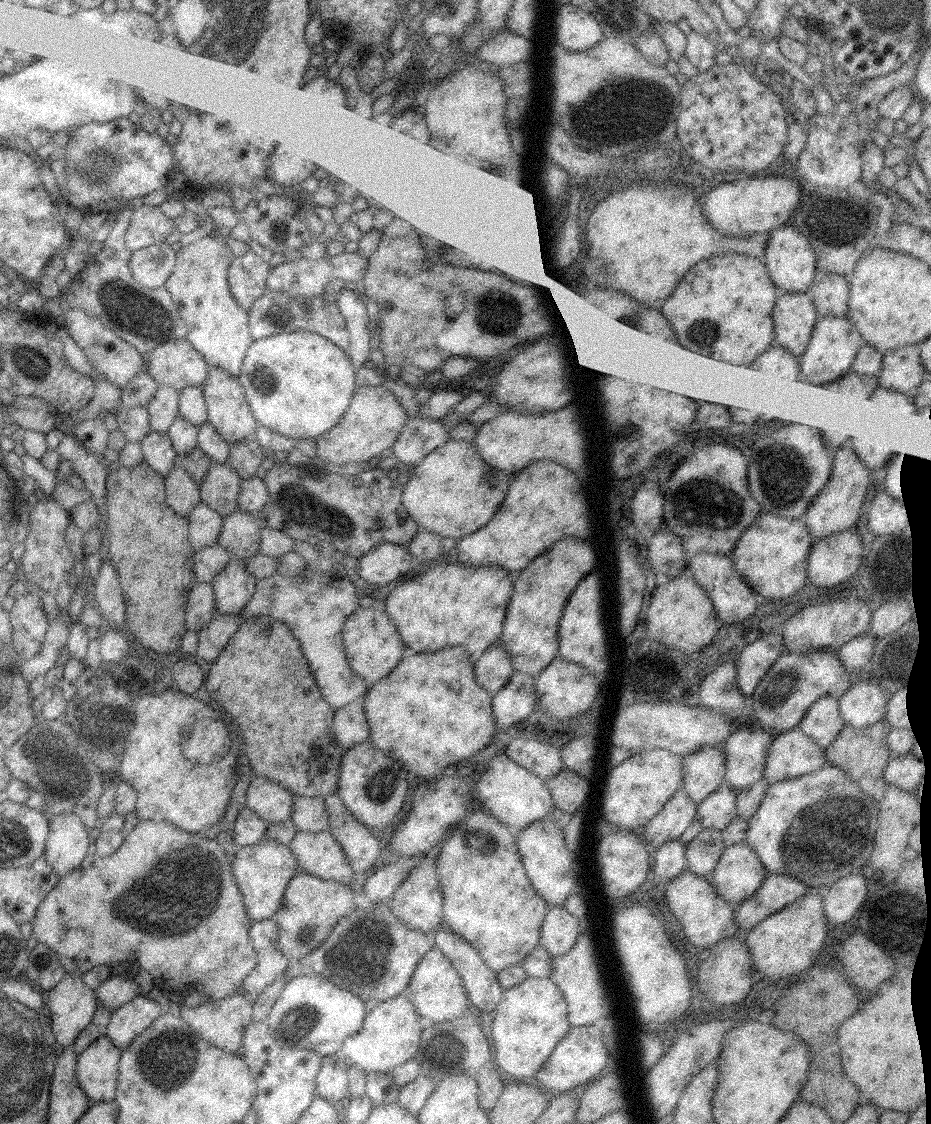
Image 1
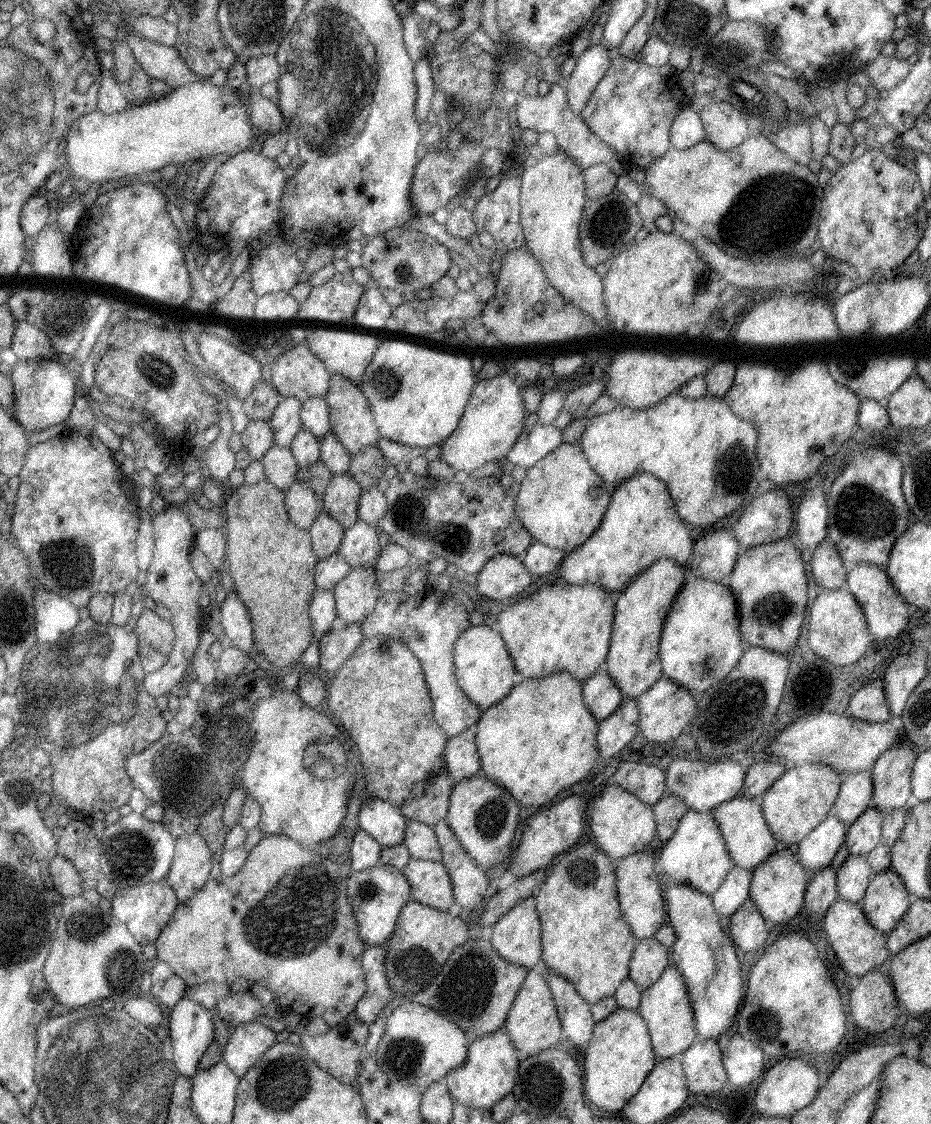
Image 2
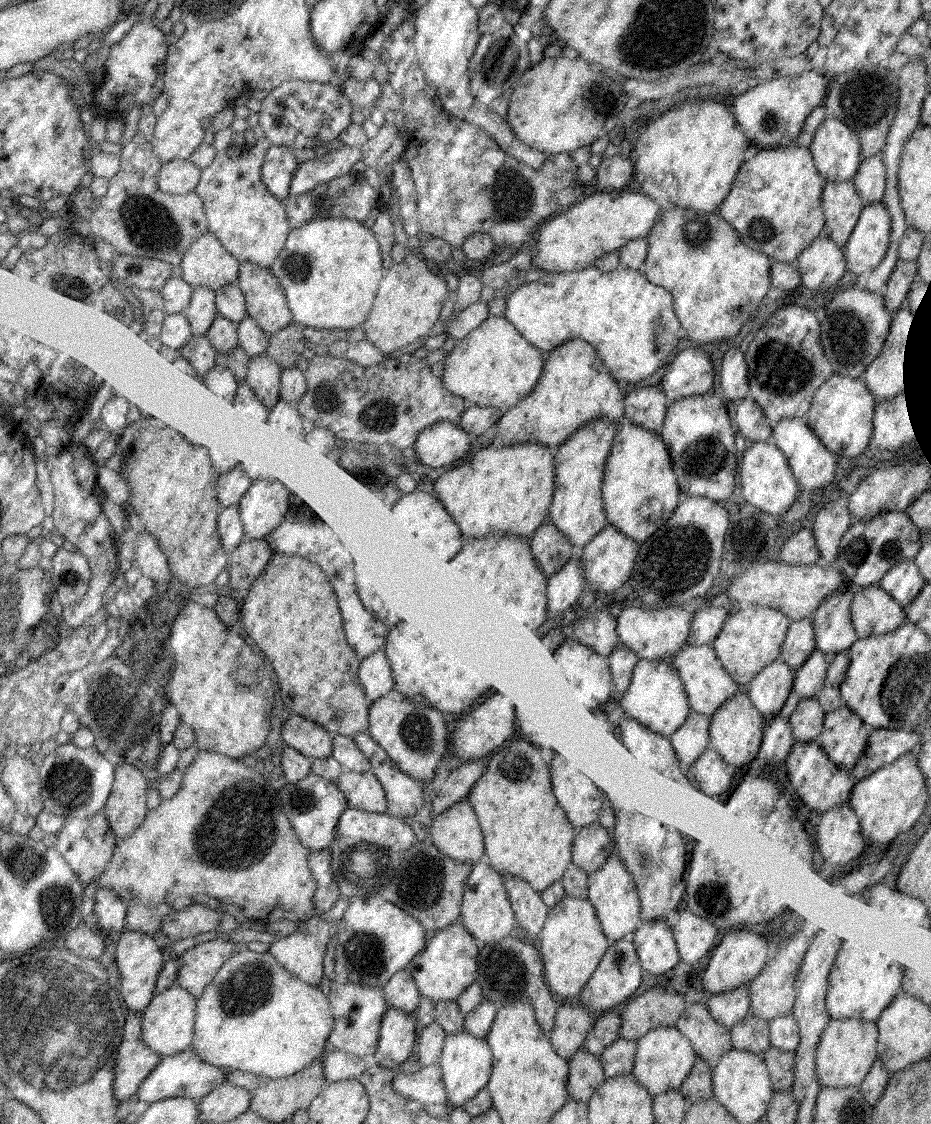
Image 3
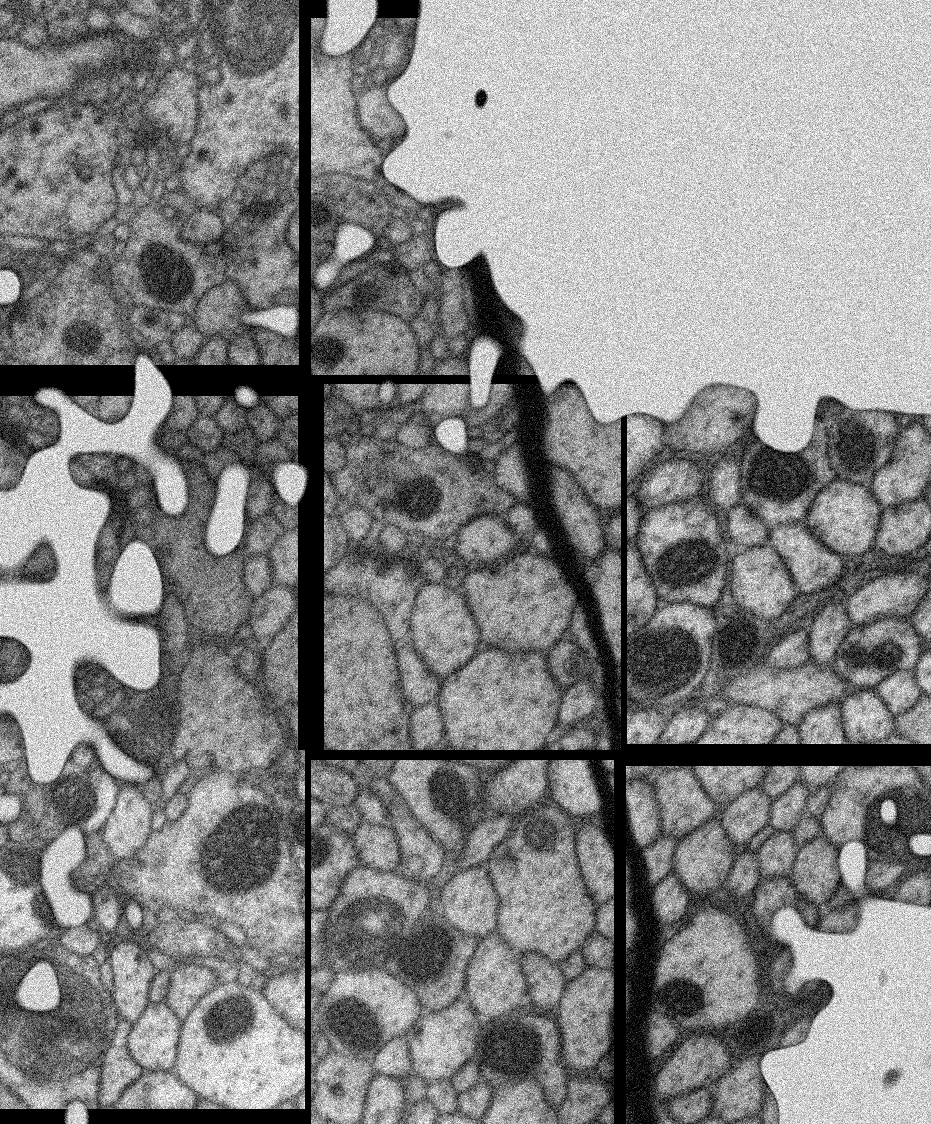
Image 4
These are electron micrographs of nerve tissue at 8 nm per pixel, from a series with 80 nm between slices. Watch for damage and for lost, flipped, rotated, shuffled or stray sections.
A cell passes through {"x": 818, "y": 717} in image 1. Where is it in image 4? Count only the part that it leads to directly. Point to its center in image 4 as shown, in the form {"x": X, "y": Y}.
{"x": 900, "y": 690}

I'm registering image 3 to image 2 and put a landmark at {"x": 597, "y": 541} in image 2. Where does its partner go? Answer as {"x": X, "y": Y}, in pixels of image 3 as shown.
{"x": 532, "y": 397}

